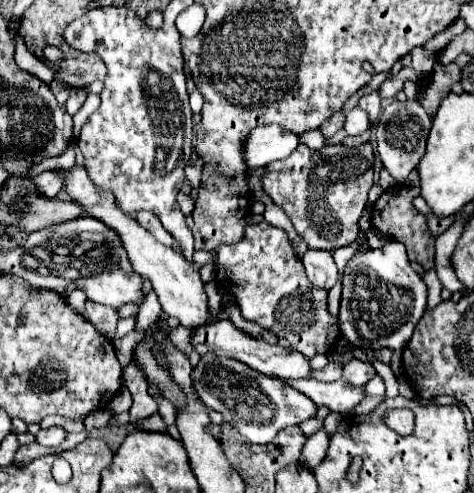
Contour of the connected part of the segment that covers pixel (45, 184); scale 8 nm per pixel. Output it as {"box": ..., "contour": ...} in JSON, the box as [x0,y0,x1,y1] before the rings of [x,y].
{"box":[34,170,64,198],"contour":[[[48,170],[48,172],[42,172],[42,174],[38,174],[36,178],[34,178],[34,186],[44,194],[44,196],[50,196],[50,198],[54,198],[60,190],[62,190],[62,186],[64,186],[64,174],[60,172],[52,172],[52,170]]]}

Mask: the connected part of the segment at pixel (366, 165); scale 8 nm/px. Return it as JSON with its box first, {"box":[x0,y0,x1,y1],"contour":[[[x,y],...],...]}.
{"box":[260,144,374,252],"contour":[[[300,144],[288,158],[266,164],[260,182],[262,190],[286,212],[298,236],[302,236],[310,248],[332,252],[356,240],[360,232],[358,220],[366,208],[368,190],[374,184],[372,176],[374,154],[370,144],[358,148],[332,144],[320,150]]]}

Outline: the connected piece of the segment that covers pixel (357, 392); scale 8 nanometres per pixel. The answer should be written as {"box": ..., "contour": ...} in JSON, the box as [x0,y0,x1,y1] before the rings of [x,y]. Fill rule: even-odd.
{"box":[282,380,366,414],"contour":[[[282,380],[302,394],[306,394],[316,406],[326,406],[332,412],[346,414],[352,412],[366,396],[366,388],[354,388],[352,384],[346,384],[346,380],[336,382],[318,382],[318,380]]]}

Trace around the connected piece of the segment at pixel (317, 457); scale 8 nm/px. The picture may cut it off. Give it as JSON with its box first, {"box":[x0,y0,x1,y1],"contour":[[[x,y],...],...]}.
{"box":[300,428,330,468],"contour":[[[320,428],[312,436],[308,436],[308,440],[302,448],[302,454],[300,454],[300,462],[308,468],[316,468],[326,458],[328,440],[330,440],[330,436],[326,434],[326,428]]]}

